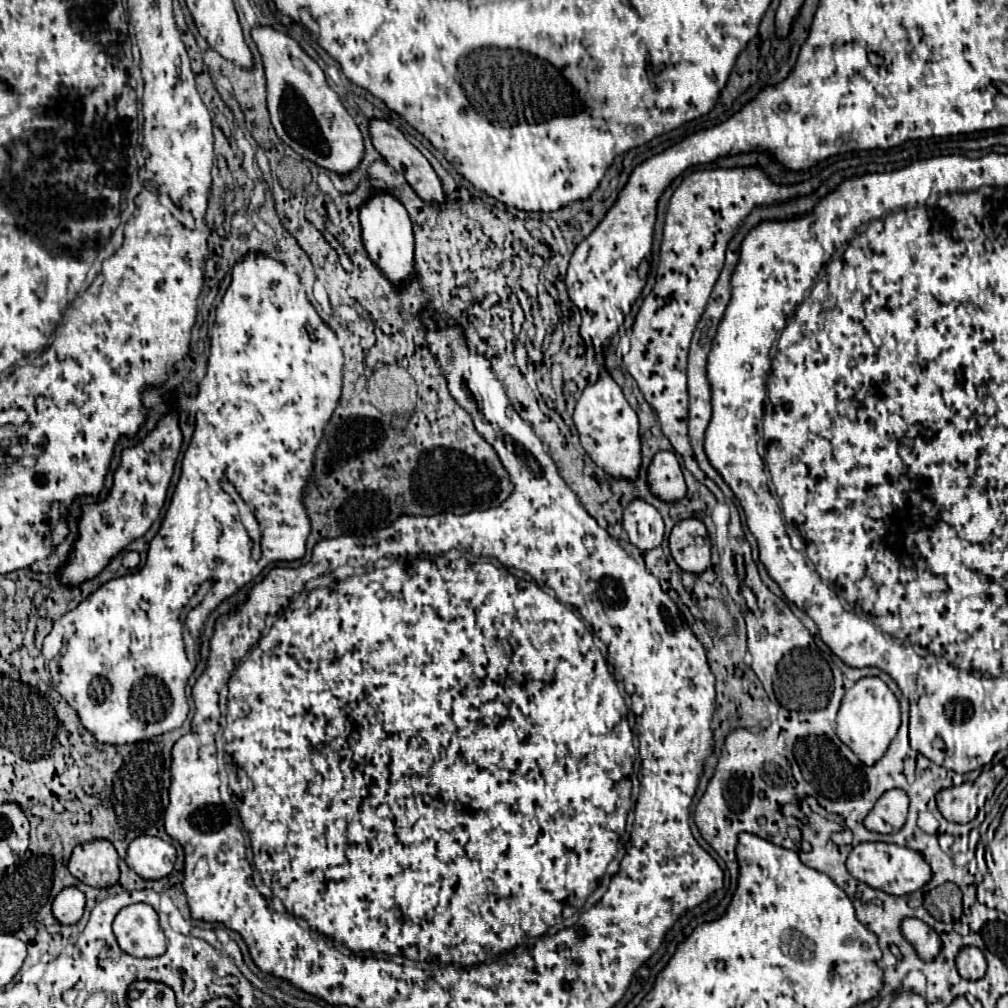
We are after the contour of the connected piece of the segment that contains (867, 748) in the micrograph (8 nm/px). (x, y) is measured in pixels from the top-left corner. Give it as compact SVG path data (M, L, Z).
M863 677L859 679L851 689L847 689L841 709L837 713L837 735L839 739L865 763L873 765L877 759L881 759L897 735L897 729L901 725L901 711L899 701L893 695L893 691L879 679L879 677Z

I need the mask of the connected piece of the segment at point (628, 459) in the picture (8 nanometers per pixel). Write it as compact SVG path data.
M603 371L599 381L589 385L581 399L575 405L573 413L575 427L581 437L583 449L601 467L605 473L613 477L635 479L641 465L641 441L639 441L639 421L637 413L631 409L627 399L621 393L621 387L613 381L613 377Z

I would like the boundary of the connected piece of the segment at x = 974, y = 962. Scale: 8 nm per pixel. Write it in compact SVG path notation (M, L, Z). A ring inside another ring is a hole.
M977 947L961 949L961 953L957 955L957 969L963 979L969 979L969 981L981 979L987 971L987 963L985 963L981 949Z

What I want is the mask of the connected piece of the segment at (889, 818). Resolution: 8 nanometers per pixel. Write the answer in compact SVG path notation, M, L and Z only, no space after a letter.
M891 789L875 803L875 807L865 817L865 827L875 833L897 833L907 819L909 799L905 791Z

